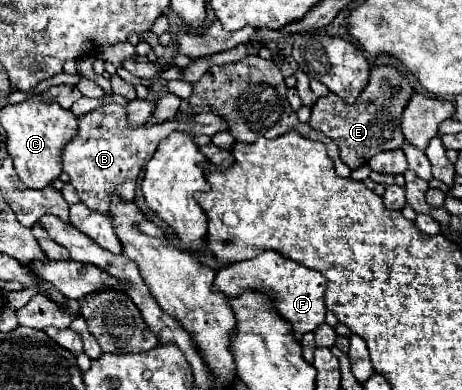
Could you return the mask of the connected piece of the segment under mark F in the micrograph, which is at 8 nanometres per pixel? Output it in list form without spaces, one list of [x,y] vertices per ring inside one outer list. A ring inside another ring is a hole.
[[[263,252],[251,260],[225,266],[215,276],[215,290],[223,292],[227,298],[237,298],[247,290],[265,292],[273,300],[277,314],[291,324],[293,338],[297,342],[303,338],[303,334],[317,330],[325,322],[325,314],[327,314],[323,300],[325,288],[327,288],[327,278],[323,278],[323,274],[299,266],[293,260],[283,258],[279,252]]]

